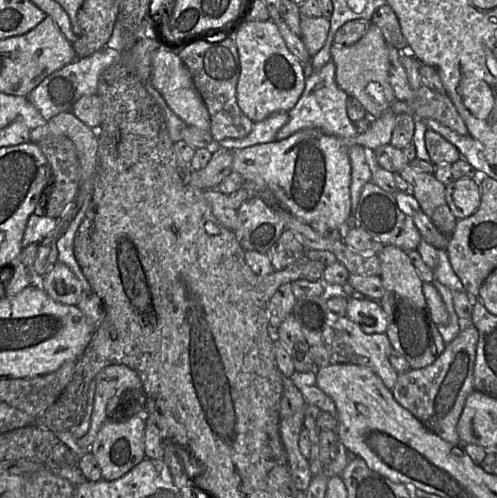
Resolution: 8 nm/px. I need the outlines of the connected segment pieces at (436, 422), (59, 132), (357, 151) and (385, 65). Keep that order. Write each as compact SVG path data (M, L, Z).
M464 322L459 334L446 344L443 353L432 364L399 373L392 389L395 400L402 407L411 412L429 430L451 444L461 444L457 423L467 397L475 390L473 372L478 337L477 329L471 323Z
M61 112L30 132L30 142L47 136L66 136L75 145L80 164L80 184L95 175L98 164L96 130L90 128L72 112Z
M353 145L348 151L351 168L351 215L354 215L363 186L371 181L376 161L373 150L364 149L360 145Z
M371 24L367 33L355 44L344 47L333 43L330 49L331 61L335 65L335 81L348 97L358 100L366 116L375 119L392 107L396 97L389 81L389 60L387 43L380 29Z

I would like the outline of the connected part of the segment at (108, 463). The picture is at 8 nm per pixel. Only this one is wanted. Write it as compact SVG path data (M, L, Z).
M135 415L125 421L106 421L99 429L89 451L100 467L103 480L112 481L124 476L146 458L145 416Z

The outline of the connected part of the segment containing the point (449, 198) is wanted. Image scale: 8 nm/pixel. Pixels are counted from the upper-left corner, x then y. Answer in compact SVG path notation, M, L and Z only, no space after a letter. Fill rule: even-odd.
M460 178L446 186L446 202L457 219L471 216L481 203L479 180Z

